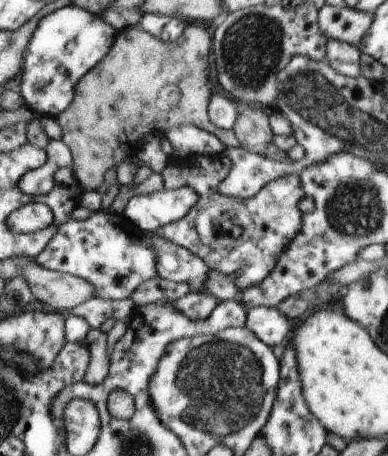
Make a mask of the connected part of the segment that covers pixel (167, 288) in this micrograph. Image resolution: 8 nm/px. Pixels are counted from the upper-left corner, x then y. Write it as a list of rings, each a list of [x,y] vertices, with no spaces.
[[[150,278],[144,284],[140,284],[136,288],[136,292],[132,292],[132,302],[134,306],[146,306],[146,304],[154,304],[154,302],[174,302],[182,296],[186,296],[190,292],[190,286],[186,282],[172,282],[166,278]]]

